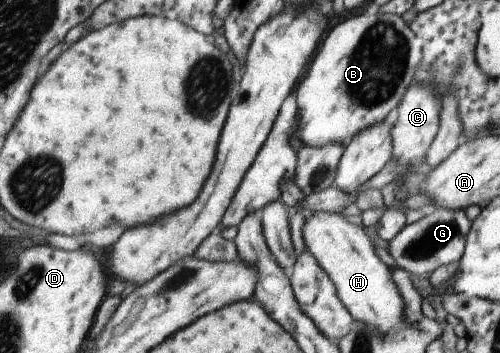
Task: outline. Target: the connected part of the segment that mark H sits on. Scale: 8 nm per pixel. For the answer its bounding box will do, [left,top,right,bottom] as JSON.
[302,211,405,335]

